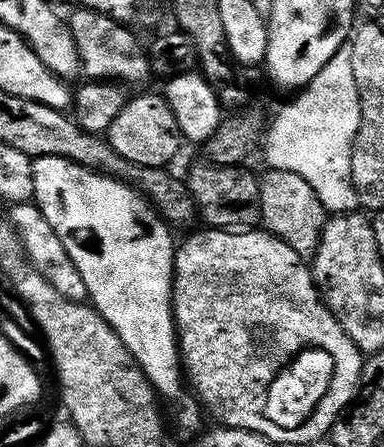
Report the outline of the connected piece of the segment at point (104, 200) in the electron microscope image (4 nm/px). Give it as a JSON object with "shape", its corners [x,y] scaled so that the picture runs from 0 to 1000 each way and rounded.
{"shape":[[[99,351],[86,362],[91,405],[89,443],[112,472],[122,499],[161,537],[174,568],[227,633],[229,671],[263,711],[289,727],[310,758],[341,785],[357,817],[432,899],[474,915],[471,933],[503,942],[513,933],[518,899],[487,868],[471,814],[471,774],[461,761],[461,723],[451,714],[451,613],[456,609],[456,539],[443,506],[406,465],[349,416],[247,387],[216,369],[198,369],[161,351]]]}

